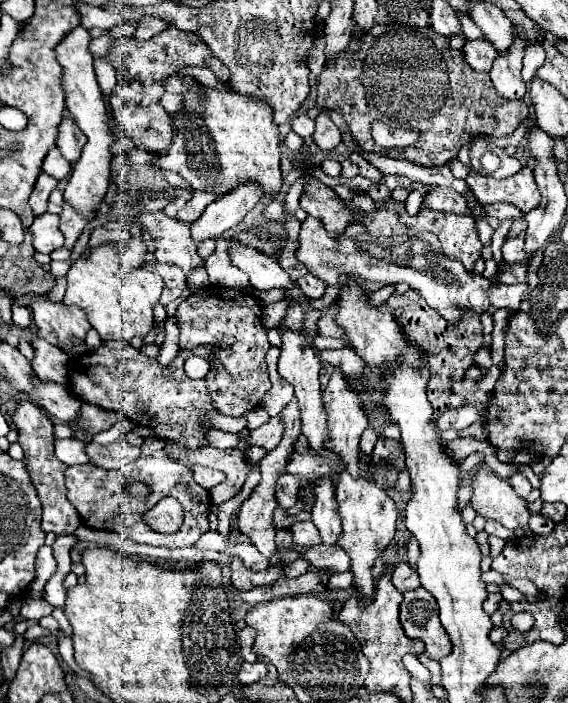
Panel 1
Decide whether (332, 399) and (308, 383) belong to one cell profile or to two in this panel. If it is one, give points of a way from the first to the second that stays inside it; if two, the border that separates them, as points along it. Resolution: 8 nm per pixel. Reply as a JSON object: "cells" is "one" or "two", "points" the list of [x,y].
{"cells":"two","points":[[322,392],[323,406],[325,407],[325,412],[327,413],[328,436],[327,441],[325,443],[326,449]]}

